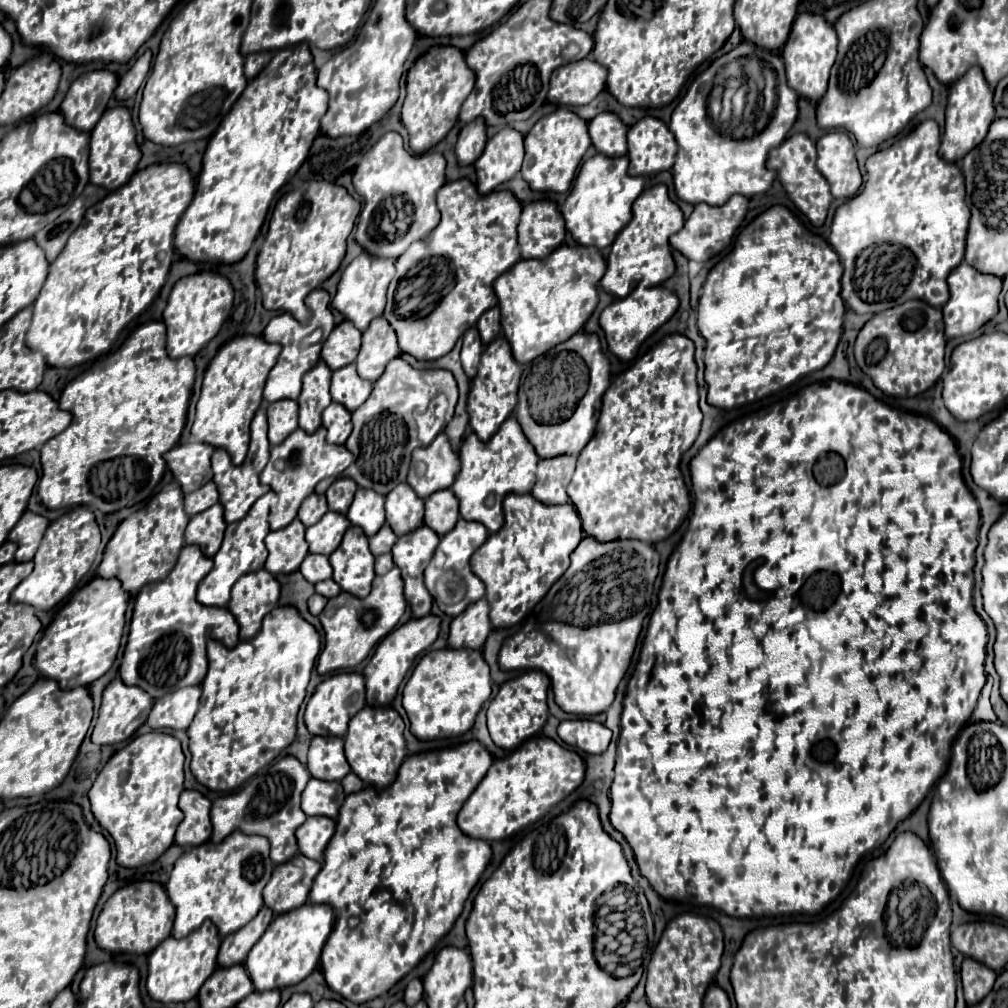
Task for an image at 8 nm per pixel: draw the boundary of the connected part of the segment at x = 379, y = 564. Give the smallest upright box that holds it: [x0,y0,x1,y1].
[375,554,395,574]

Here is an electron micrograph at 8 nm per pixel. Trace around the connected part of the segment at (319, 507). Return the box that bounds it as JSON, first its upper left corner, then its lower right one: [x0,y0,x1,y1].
[299,494,327,526]

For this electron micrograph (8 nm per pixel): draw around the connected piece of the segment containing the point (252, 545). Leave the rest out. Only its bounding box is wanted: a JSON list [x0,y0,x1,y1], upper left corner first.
[197,492,273,606]

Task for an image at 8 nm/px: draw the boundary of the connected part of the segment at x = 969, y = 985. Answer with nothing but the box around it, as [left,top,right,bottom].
[961,958,995,1006]

